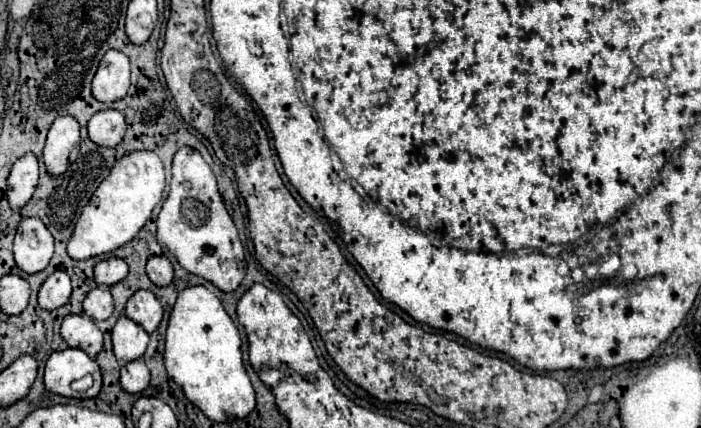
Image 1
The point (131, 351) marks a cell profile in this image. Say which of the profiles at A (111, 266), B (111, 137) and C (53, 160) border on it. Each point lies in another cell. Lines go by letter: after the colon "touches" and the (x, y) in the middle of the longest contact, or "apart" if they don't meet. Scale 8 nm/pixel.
A: apart
B: apart
C: apart

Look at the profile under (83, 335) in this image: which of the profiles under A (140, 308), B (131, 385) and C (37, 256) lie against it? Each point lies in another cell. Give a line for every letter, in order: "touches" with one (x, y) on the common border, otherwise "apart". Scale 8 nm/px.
A: apart
B: apart
C: apart

